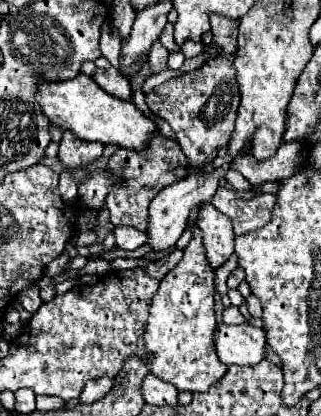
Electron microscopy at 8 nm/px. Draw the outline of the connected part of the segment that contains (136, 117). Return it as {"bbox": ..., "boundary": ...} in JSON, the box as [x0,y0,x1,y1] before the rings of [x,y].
{"bbox":[34,73,158,151],"boundary":[[[78,73],[74,79],[66,81],[38,81],[34,97],[52,125],[68,129],[70,133],[84,141],[112,143],[118,147],[140,151],[140,147],[146,147],[148,137],[152,133],[158,133],[156,123],[148,119],[140,109],[136,109],[134,103],[120,101],[108,95],[84,73]]]}

